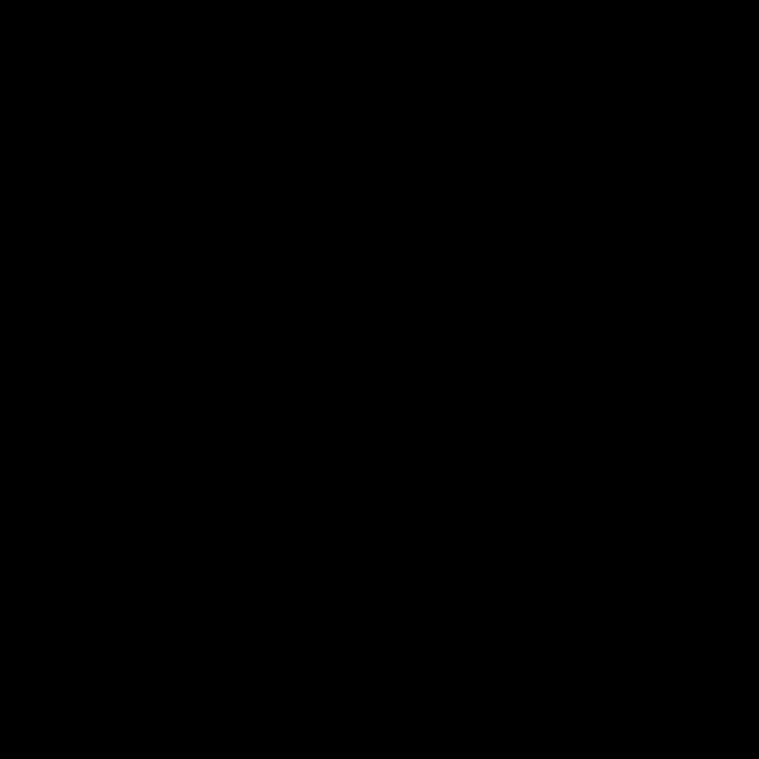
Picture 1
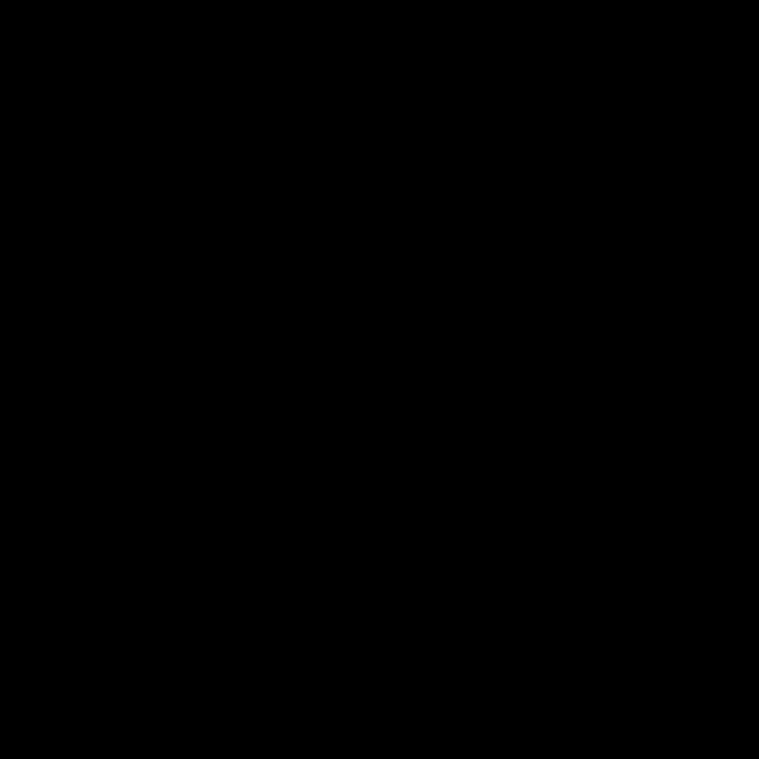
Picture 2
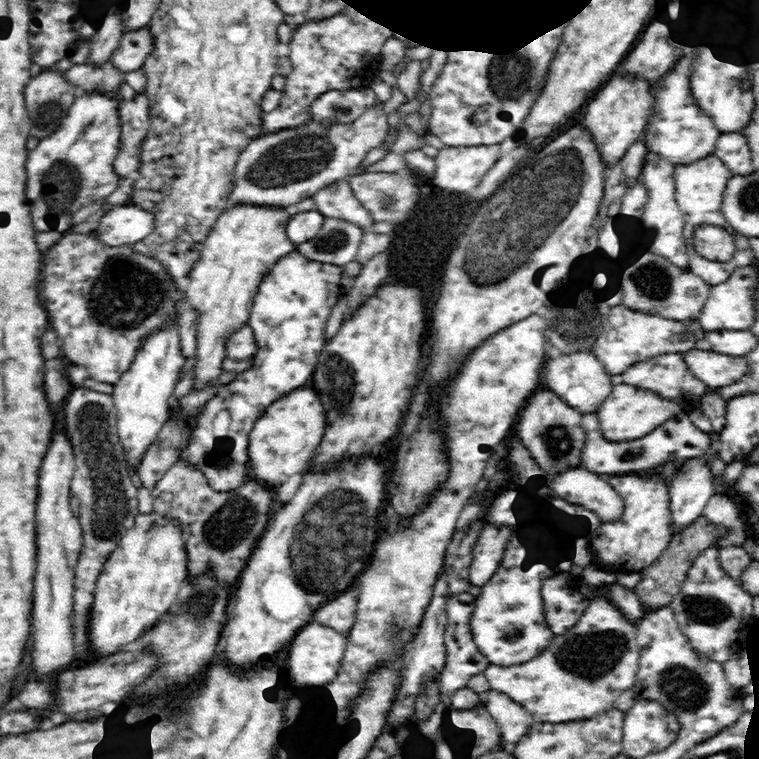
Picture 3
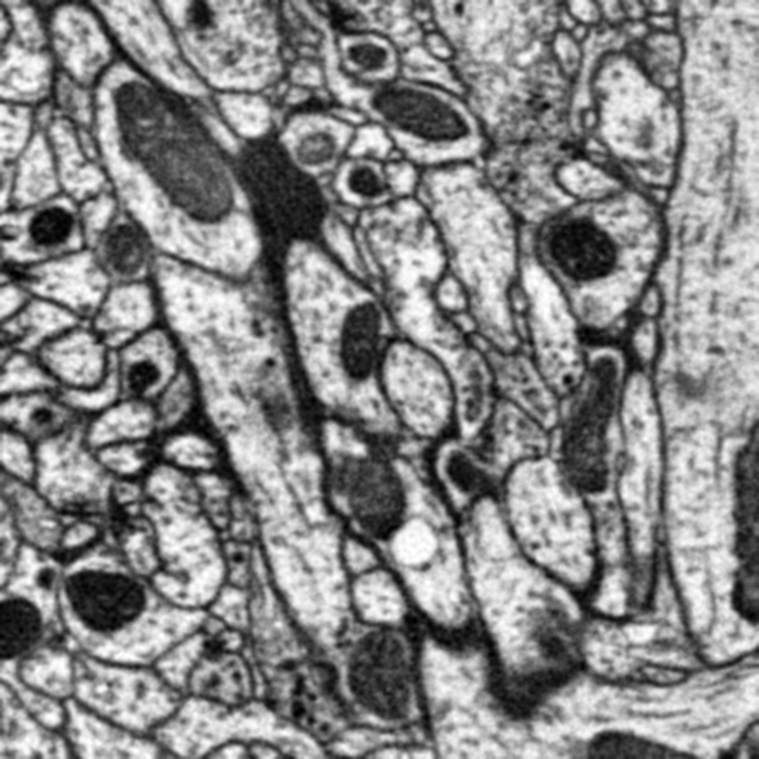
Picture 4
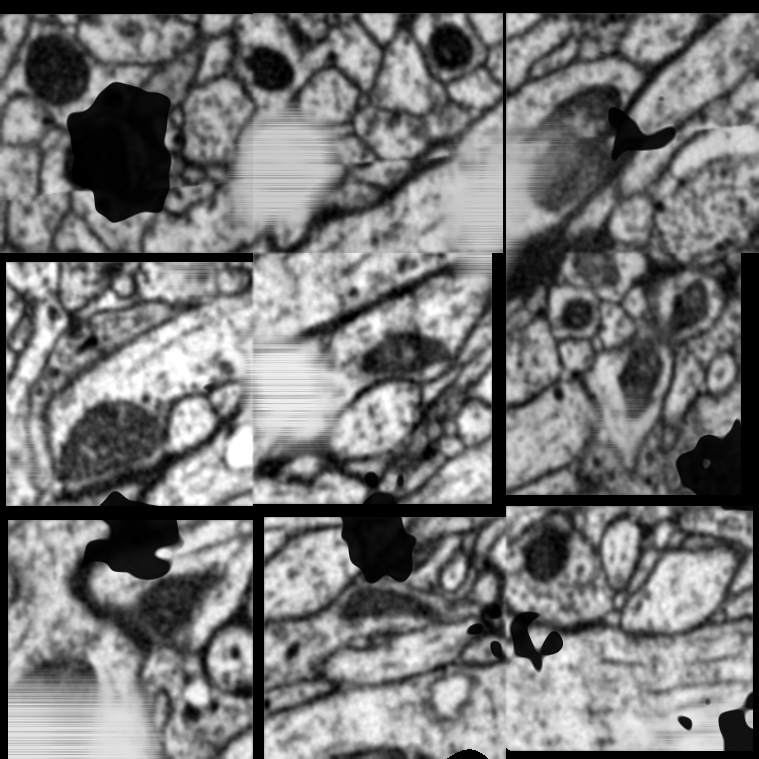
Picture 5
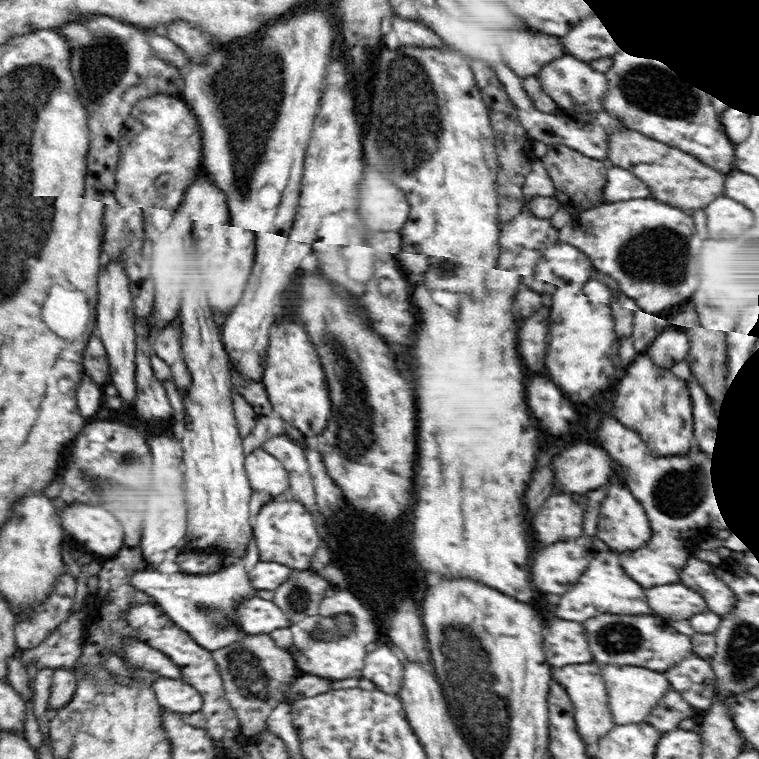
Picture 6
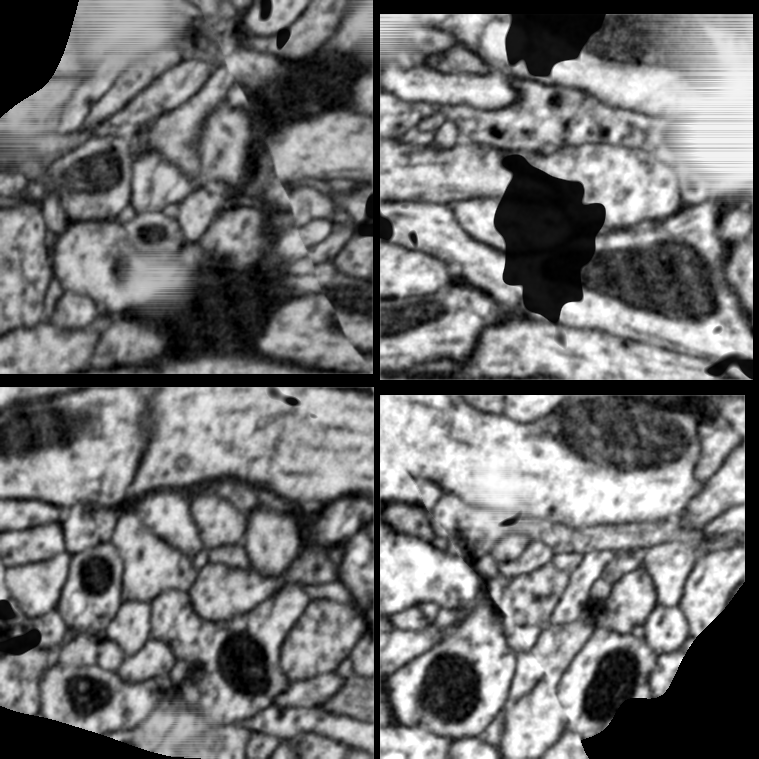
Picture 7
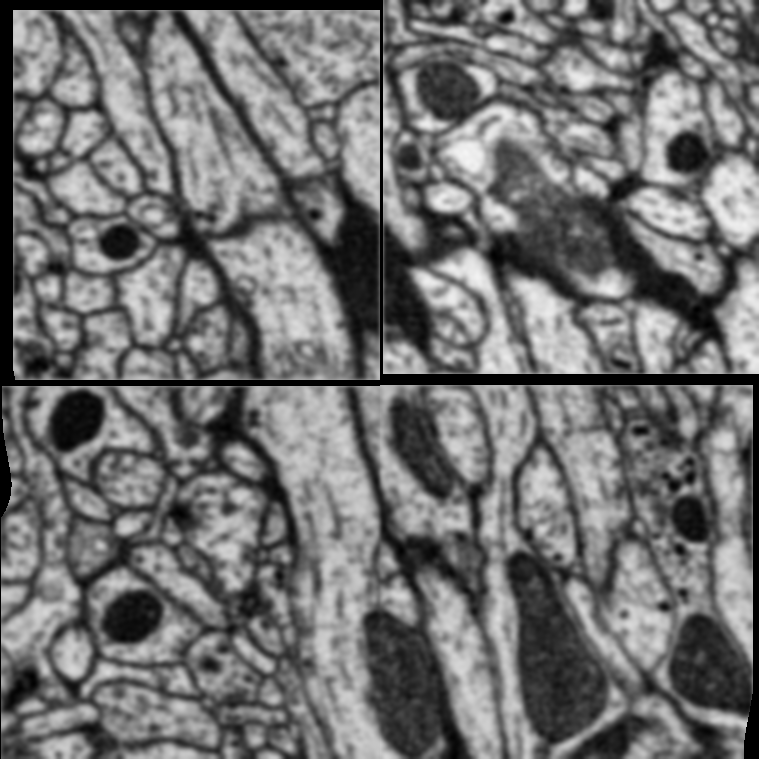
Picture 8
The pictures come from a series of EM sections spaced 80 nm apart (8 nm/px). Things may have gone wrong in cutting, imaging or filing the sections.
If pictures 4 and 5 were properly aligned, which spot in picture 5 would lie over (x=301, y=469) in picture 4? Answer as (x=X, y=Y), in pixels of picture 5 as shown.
(x=279, y=314)

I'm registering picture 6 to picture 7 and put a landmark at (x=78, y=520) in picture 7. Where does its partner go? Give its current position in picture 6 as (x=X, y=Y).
(x=559, y=655)

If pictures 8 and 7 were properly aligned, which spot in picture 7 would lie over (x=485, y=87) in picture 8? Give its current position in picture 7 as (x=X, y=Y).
(x=108, y=138)

